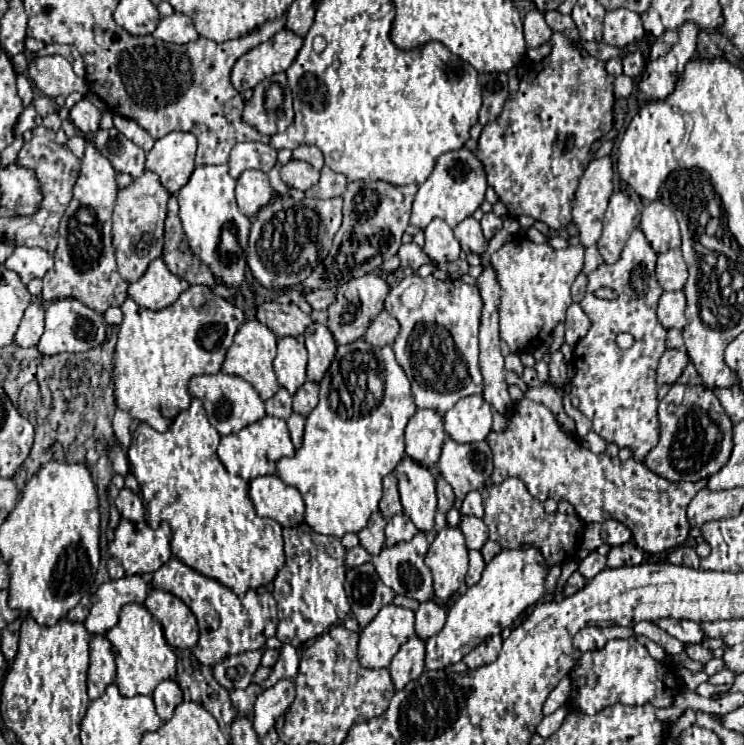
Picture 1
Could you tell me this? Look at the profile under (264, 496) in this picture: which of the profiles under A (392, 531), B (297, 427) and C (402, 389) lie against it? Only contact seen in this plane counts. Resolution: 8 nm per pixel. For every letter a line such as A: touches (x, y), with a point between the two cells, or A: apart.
A: apart
B: apart
C: touches (298, 492)

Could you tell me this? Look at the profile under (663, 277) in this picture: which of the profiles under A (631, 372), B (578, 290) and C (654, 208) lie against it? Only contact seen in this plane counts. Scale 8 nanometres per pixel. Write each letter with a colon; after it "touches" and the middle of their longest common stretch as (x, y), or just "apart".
A: touches (655, 274)
B: apart
C: touches (668, 249)

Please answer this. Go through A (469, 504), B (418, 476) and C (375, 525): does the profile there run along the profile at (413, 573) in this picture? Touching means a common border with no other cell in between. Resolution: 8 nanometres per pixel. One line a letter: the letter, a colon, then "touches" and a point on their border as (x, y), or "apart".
A: apart
B: touches (424, 533)
C: touches (379, 552)

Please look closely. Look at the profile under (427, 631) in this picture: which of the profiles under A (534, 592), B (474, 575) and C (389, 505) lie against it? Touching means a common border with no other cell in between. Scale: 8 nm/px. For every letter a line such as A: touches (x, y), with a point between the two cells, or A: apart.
A: touches (440, 629)
B: apart
C: apart

